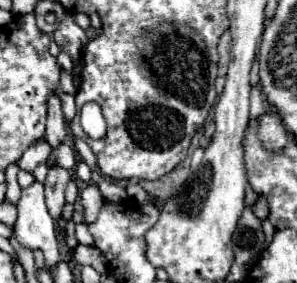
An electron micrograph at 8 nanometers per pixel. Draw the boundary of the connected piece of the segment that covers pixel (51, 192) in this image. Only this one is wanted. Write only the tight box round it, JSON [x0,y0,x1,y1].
[46,166,70,220]

